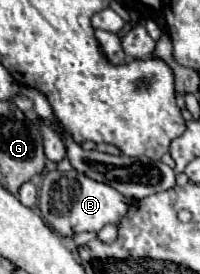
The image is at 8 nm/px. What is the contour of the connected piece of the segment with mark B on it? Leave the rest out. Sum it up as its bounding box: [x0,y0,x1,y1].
[40,169,128,237]

